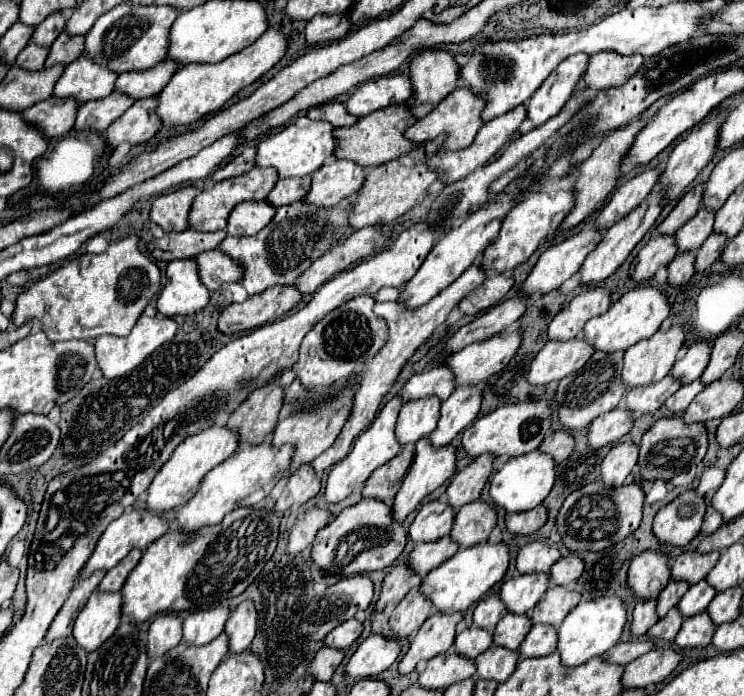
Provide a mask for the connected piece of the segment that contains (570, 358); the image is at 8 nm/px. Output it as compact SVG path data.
M586 339L548 341L534 357L528 371L528 383L548 385L560 381L566 375L578 371L594 353L594 347Z

